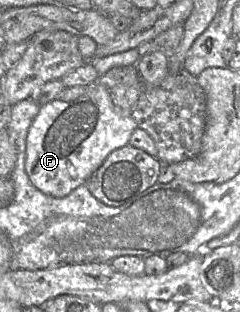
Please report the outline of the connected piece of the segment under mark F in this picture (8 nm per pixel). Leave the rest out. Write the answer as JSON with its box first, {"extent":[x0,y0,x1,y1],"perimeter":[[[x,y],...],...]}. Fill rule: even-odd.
{"extent":[26,81,136,198],"perimeter":[[[99,81],[87,86],[85,93],[74,101],[42,104],[27,136],[26,174],[42,193],[64,198],[84,185],[111,152],[127,145],[136,128],[131,114],[116,108],[110,90]]]}

